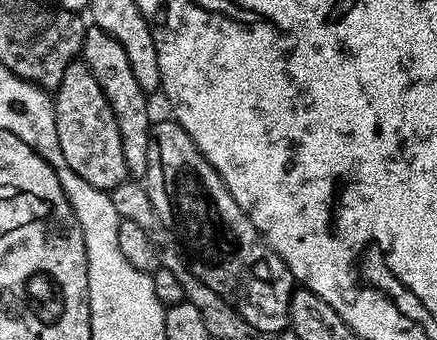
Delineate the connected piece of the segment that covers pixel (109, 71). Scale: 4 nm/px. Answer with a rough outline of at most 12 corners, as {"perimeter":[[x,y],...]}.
{"perimeter":[[87,26],[81,58],[96,77],[124,145],[126,170],[145,176],[148,92],[120,41]]}

